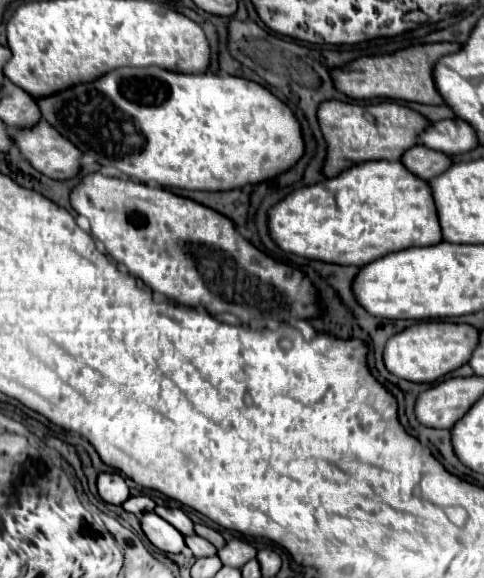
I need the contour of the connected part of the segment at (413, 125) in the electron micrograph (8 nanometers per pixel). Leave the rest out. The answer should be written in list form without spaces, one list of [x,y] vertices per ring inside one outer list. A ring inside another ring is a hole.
[[[328,100],[318,108],[318,122],[328,142],[328,156],[324,162],[324,174],[328,178],[336,178],[344,170],[368,160],[400,162],[406,150],[420,144],[420,136],[424,128],[430,126],[428,118],[424,118],[420,112],[408,106],[400,106],[394,102],[362,106],[362,104],[350,104],[340,100]]]

